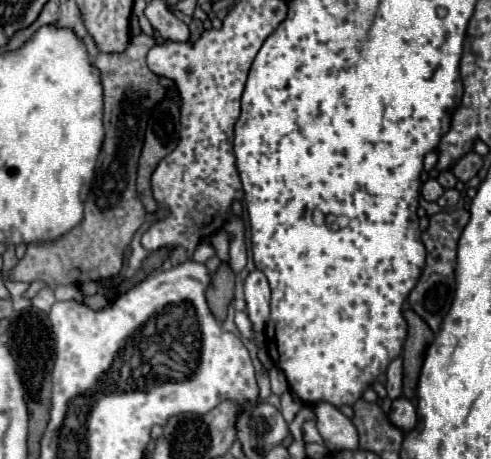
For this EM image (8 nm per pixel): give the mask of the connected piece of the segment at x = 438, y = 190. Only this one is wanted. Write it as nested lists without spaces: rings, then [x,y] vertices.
[[[427,180],[423,184],[423,188],[421,188],[421,194],[423,194],[423,198],[427,202],[435,202],[443,194],[443,188],[441,188],[441,184],[437,180]]]

